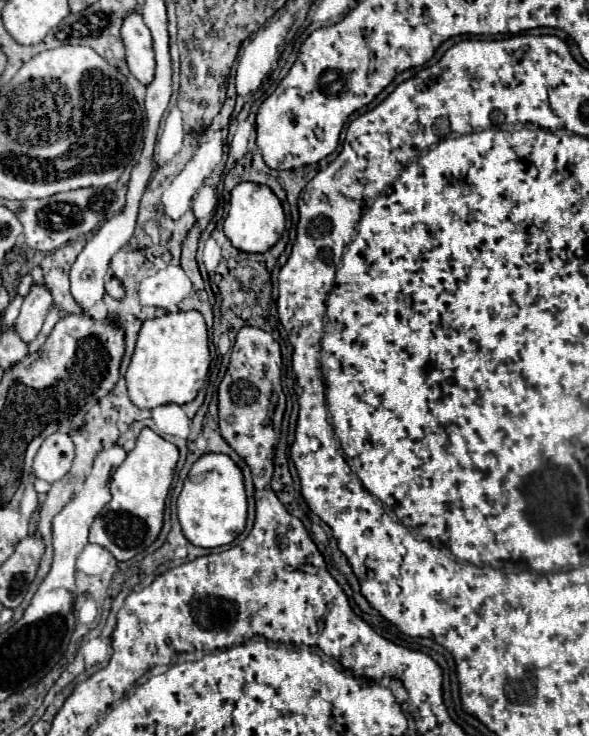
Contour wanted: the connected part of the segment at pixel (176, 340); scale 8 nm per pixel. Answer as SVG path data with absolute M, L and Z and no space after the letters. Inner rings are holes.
M197 310L189 312L167 312L159 318L145 320L135 352L131 356L131 364L125 372L127 392L135 406L153 410L161 404L187 404L195 400L197 392L201 390L207 370L211 364L209 354L209 338L207 338L207 326Z

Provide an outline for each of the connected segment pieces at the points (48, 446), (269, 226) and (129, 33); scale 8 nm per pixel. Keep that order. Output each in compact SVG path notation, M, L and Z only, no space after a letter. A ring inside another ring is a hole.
M55 432L51 434L39 448L33 460L33 472L37 478L47 482L61 480L73 462L73 442L67 434Z
M241 182L231 190L229 200L229 212L225 218L225 236L231 240L231 244L247 254L267 252L271 246L277 244L285 230L285 214L279 198L271 192L267 186L259 186L253 182Z
M139 12L125 14L121 26L121 40L127 50L127 64L131 74L139 82L149 84L155 72L155 54L153 54L151 32L145 26Z

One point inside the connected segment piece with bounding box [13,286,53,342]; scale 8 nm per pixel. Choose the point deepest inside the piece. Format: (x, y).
(38, 303)

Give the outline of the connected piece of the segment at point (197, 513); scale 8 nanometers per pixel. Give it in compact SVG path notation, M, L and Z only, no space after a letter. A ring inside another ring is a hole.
M203 454L183 482L177 498L177 516L183 536L201 548L219 548L231 544L243 530L247 518L247 496L243 474L225 454Z

